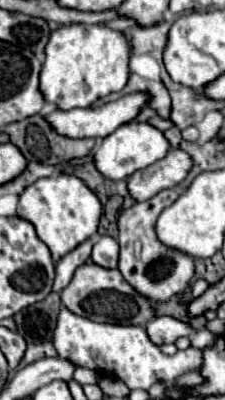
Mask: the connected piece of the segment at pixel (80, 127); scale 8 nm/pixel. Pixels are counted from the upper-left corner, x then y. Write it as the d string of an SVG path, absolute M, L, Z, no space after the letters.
M136 91L136 93L122 95L120 99L110 101L106 105L102 105L102 107L86 107L86 109L70 109L70 111L56 109L56 111L48 113L46 119L60 135L66 135L66 137L72 137L72 139L80 139L80 137L108 137L120 125L126 125L126 123L134 121L138 117L138 113L144 107L148 107L150 101L152 101L152 95L148 91Z

